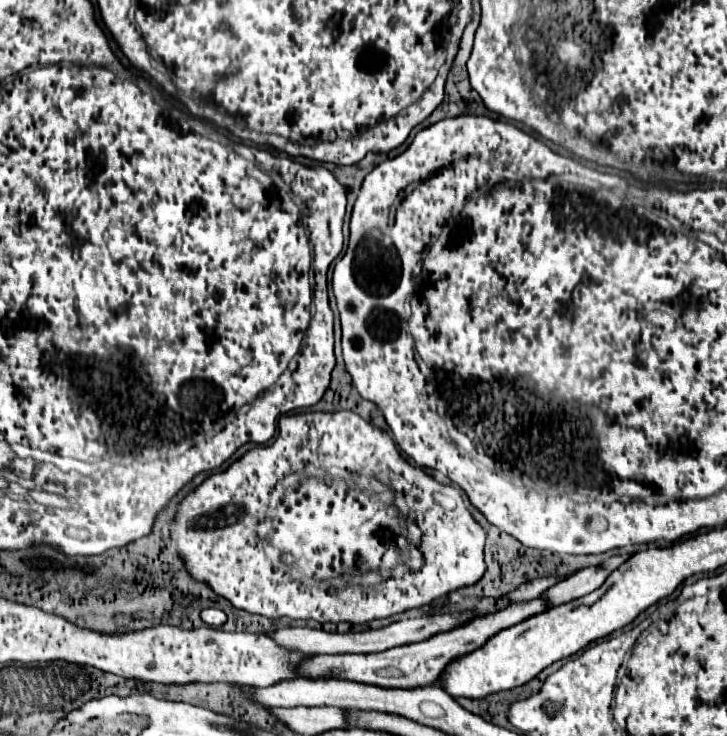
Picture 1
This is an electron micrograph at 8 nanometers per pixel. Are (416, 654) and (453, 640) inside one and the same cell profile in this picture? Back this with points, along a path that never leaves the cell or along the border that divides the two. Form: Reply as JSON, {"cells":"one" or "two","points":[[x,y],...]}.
{"cells":"one","points":[[435,650]]}

